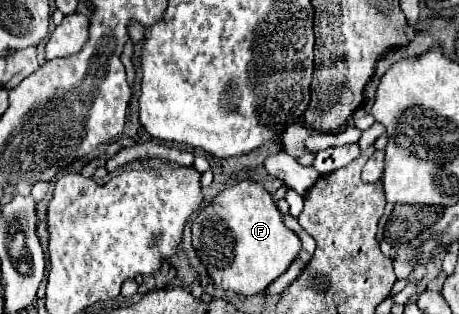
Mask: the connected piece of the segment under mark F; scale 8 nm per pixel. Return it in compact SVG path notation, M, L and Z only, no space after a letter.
M240 181L196 215L192 221L192 247L214 287L238 295L258 295L298 257L300 239L284 227L282 213L262 185Z

